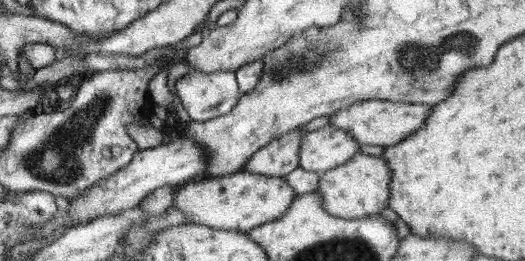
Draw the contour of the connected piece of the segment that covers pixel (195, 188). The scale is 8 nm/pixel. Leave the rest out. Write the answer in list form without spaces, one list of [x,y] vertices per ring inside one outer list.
[[[240,170],[224,177],[204,177],[190,180],[178,186],[172,207],[184,212],[192,224],[218,230],[247,232],[286,215],[295,199],[294,189],[285,177],[273,177]]]

